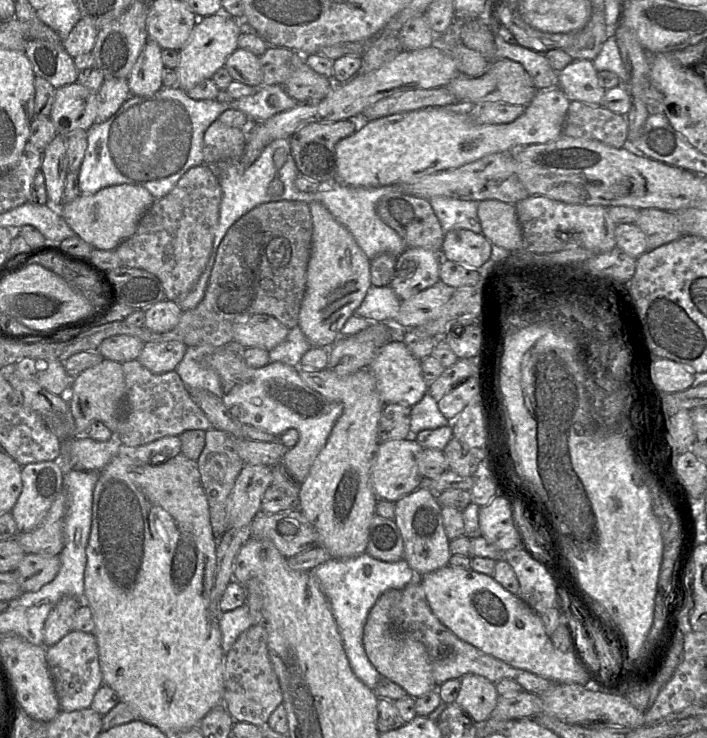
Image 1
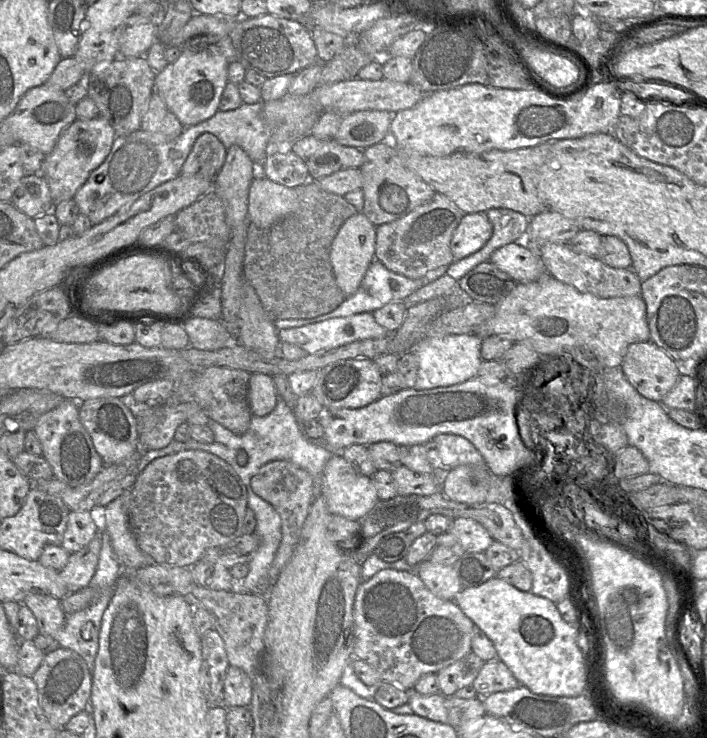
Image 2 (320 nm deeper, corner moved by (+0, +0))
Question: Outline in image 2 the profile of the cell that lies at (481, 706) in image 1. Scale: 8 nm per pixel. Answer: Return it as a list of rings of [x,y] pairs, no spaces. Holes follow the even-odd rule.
[[[497,657],[484,663],[471,685],[477,696],[486,697],[492,693],[515,689],[520,684],[508,667]]]

